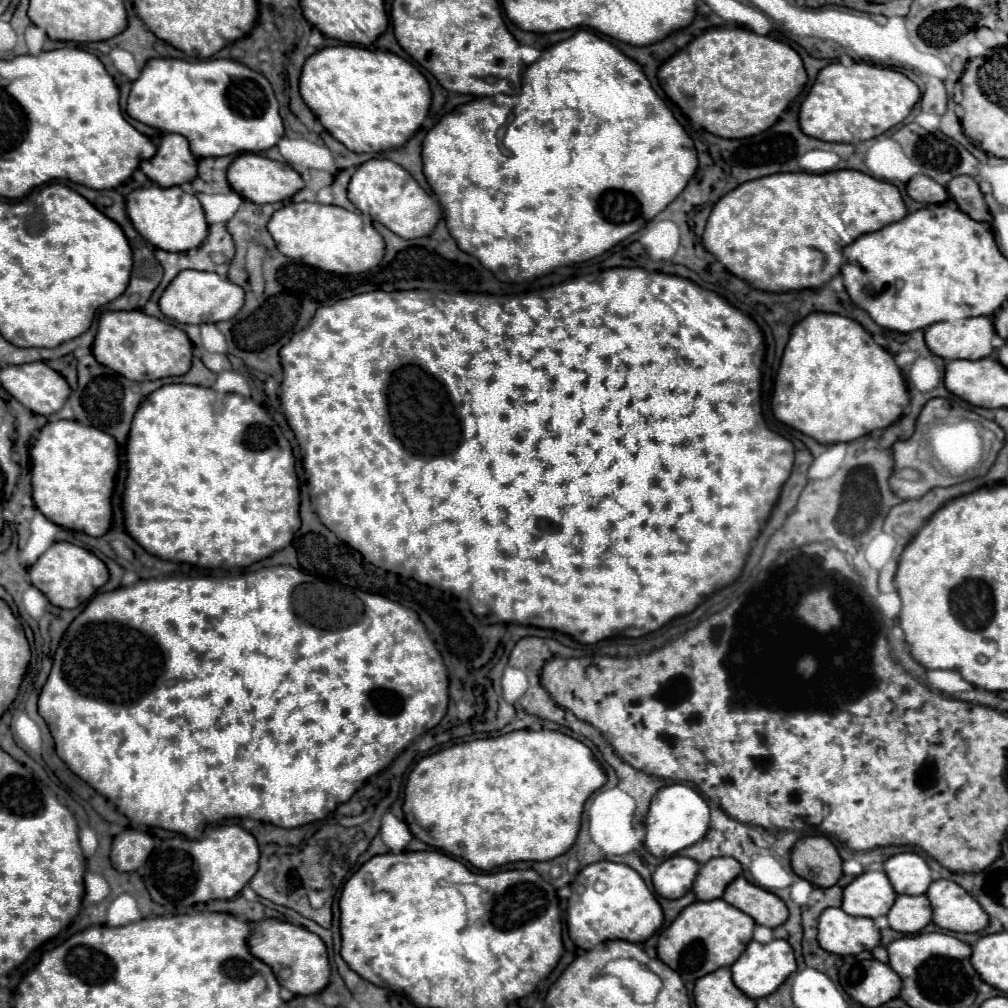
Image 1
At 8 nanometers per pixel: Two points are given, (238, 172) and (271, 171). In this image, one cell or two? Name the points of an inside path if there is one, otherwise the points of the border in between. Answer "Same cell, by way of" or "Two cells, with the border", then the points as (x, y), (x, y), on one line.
Same cell, by way of (256, 175)

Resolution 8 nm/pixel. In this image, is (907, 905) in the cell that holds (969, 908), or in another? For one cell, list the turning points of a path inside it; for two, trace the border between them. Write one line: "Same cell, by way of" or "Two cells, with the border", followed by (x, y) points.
Two cells, with the border (926, 895), (930, 899), (930, 904), (932, 905), (933, 922)

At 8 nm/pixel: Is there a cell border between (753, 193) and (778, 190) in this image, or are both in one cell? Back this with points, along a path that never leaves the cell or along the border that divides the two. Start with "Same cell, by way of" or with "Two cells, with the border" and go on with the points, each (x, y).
Same cell, by way of (765, 181), (779, 189)

